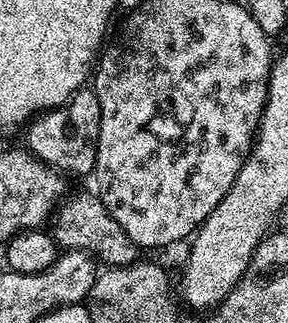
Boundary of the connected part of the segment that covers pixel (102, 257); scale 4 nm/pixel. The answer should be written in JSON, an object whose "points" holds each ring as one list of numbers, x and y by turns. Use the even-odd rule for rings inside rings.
{"points":[[92,192,89,193,77,193,73,198,70,196,56,210,51,221,53,240,62,250,82,249,84,253,89,254,105,267,118,269,133,265,139,259,139,247,131,239,131,235,127,235,127,231,123,231,123,227,119,227,119,223,115,223,115,219,111,219,101,198]]}

